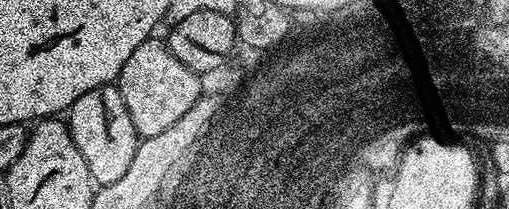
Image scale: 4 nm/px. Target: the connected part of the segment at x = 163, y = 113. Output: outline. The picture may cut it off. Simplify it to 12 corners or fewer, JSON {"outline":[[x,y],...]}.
{"outline":[[150,38],[116,78],[138,137],[179,122],[202,77]]}

